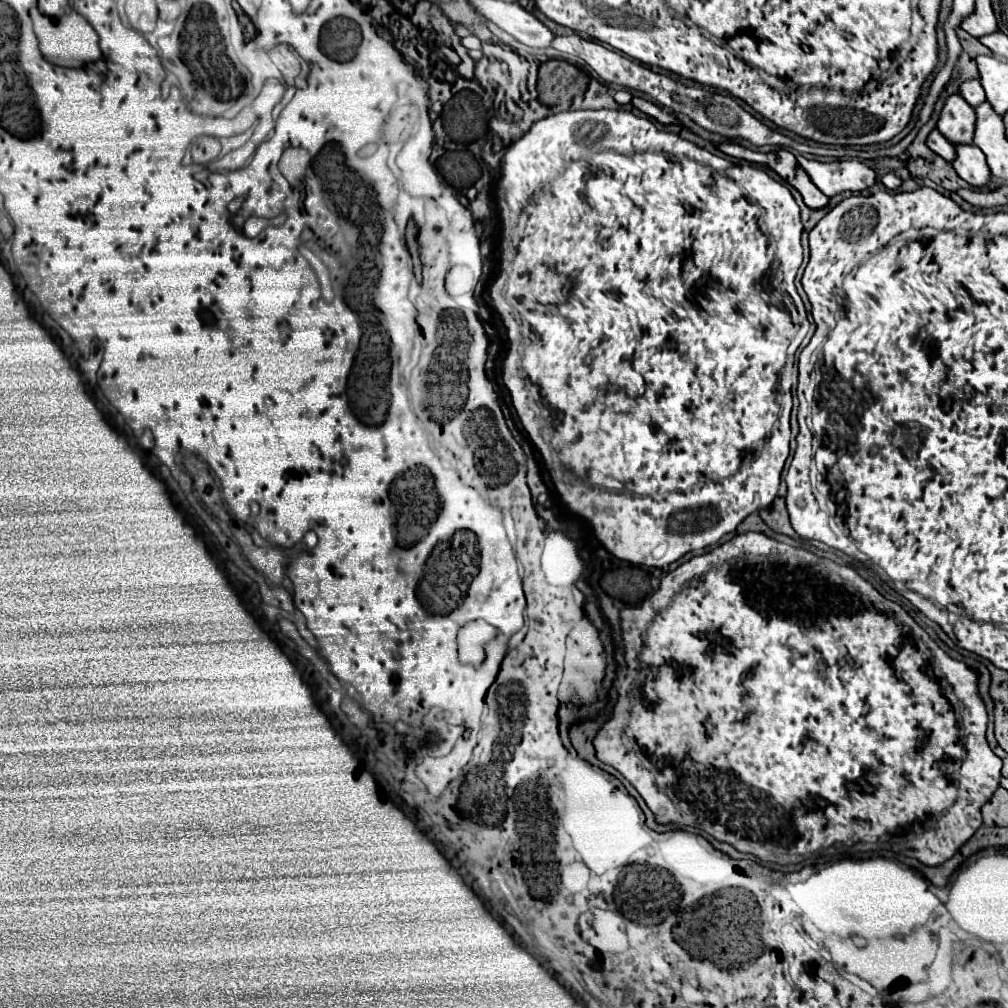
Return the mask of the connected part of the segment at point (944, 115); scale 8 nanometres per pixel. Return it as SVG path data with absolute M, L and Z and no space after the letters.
M952 95L946 99L946 105L940 113L938 131L952 141L954 145L972 145L974 143L974 129L976 129L976 113L962 97Z

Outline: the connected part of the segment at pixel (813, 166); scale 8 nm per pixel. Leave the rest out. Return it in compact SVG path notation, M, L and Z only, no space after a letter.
M796 155L800 167L810 175L812 183L828 197L840 193L858 193L876 183L876 173L860 161L820 163Z

